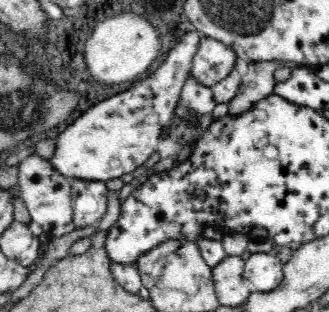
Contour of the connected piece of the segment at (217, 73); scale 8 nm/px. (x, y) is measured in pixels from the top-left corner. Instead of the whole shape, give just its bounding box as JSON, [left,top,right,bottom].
[190,36,237,87]

